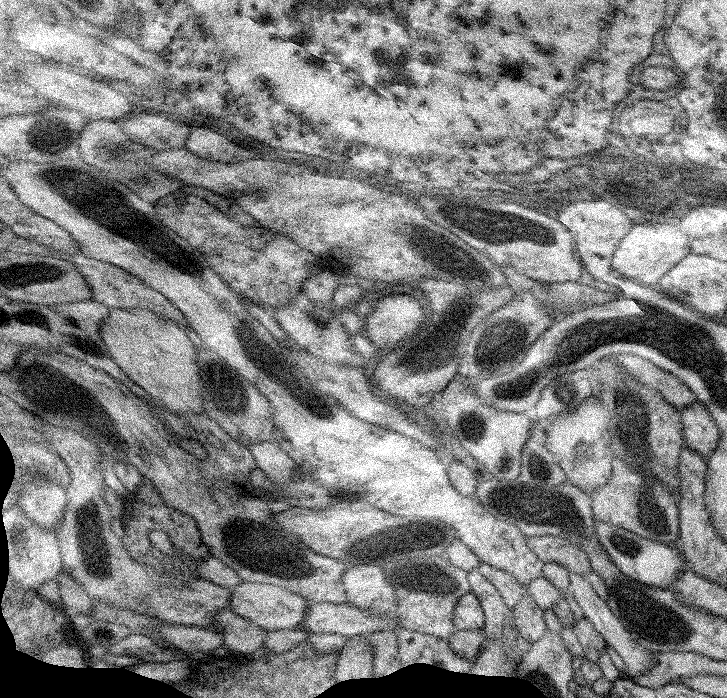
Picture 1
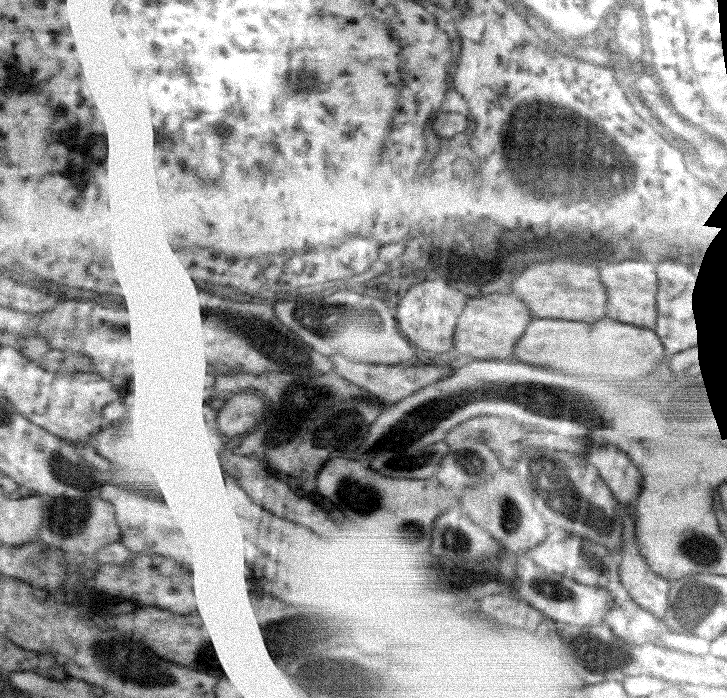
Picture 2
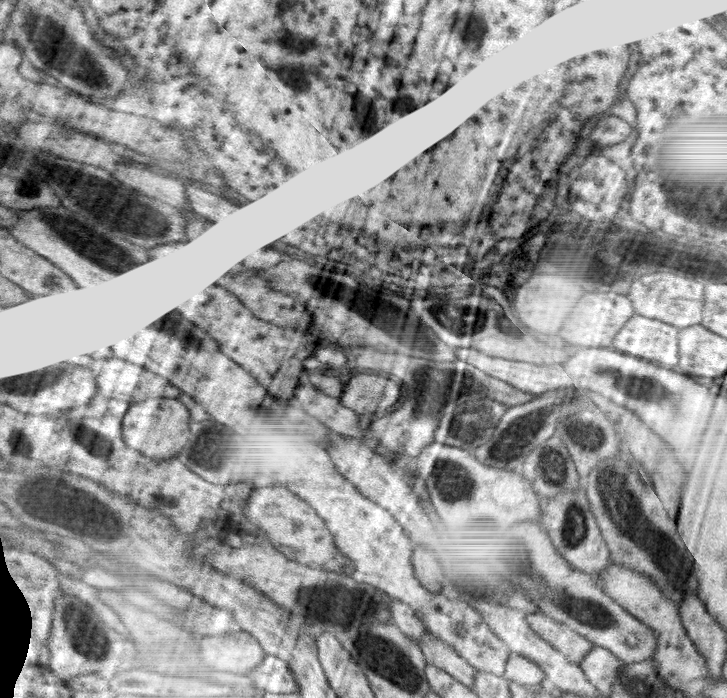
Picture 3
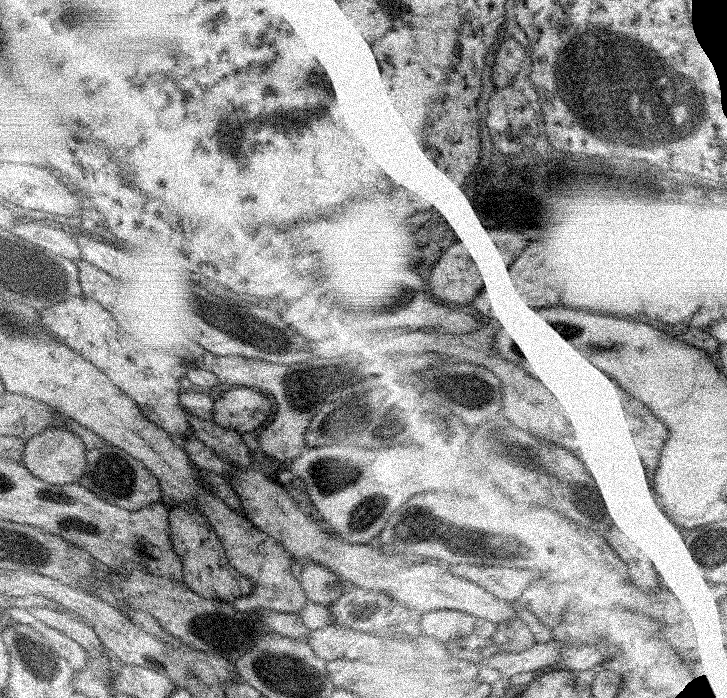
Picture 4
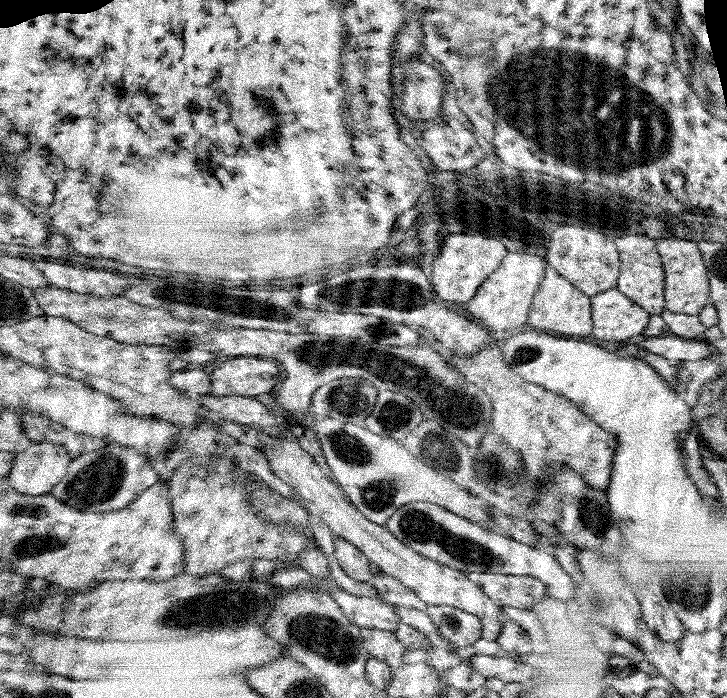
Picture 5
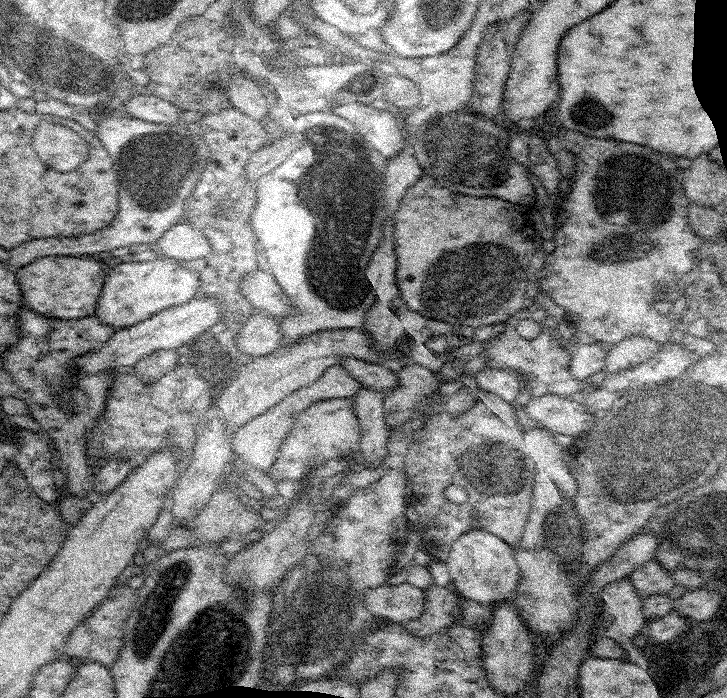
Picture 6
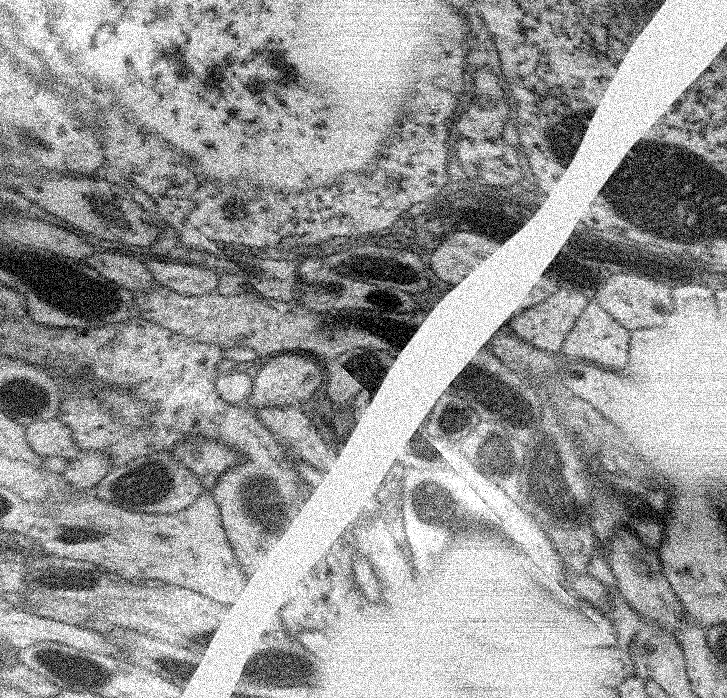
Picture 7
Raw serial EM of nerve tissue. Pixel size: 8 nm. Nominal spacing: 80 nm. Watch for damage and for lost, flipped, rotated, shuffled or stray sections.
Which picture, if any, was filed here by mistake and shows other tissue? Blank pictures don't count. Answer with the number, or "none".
6

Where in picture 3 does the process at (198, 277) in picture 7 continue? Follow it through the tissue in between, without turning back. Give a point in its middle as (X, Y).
(259, 259)

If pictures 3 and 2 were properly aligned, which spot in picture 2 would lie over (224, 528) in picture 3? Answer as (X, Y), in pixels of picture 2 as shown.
(97, 600)

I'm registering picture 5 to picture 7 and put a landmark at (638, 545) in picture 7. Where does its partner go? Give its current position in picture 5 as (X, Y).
(586, 503)

